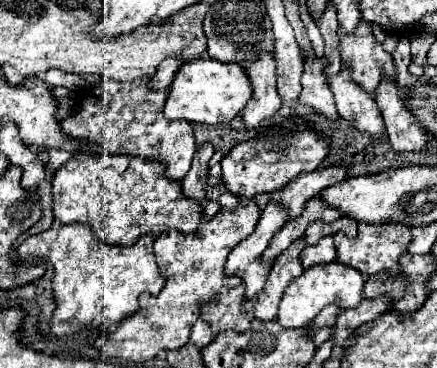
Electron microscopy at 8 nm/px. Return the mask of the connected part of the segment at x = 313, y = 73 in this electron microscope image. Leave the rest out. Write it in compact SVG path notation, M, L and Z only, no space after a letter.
M307 57L305 59L305 71L301 75L303 91L299 95L299 101L307 103L315 111L319 111L319 113L335 119L337 117L337 109L335 109L333 93L327 87L325 65L327 65L325 57L313 57L313 59Z

